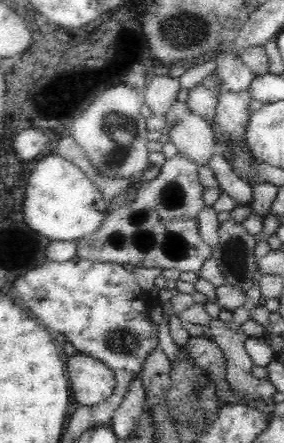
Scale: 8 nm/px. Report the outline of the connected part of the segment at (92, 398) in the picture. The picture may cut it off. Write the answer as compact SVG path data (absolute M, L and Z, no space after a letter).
M73 354L67 360L73 398L80 407L94 407L115 393L115 373L103 361L85 354Z

